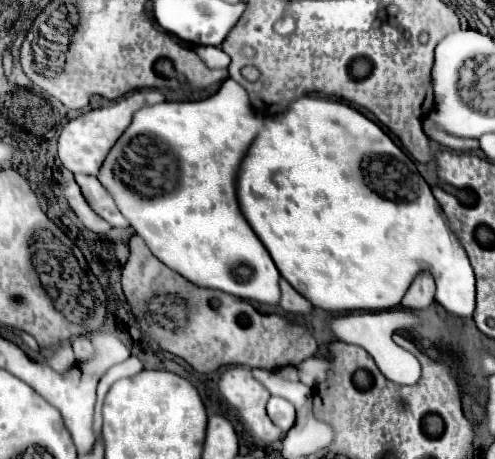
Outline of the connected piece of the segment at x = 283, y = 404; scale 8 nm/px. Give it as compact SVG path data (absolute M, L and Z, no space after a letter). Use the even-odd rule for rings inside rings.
M271 396L267 402L267 414L273 420L273 424L279 426L283 432L287 432L295 424L295 408L285 398Z

